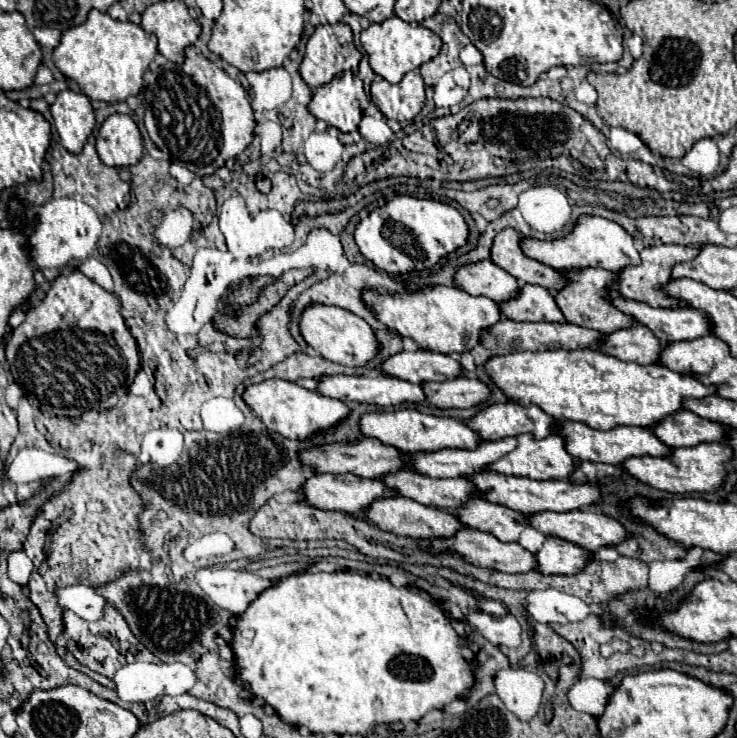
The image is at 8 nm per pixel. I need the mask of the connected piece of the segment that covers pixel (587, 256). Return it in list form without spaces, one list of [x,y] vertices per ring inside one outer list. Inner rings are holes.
[[[580,216],[576,228],[562,240],[534,240],[534,238],[524,238],[524,254],[548,264],[550,268],[556,270],[586,270],[586,268],[606,268],[606,270],[624,270],[626,266],[636,266],[640,264],[640,254],[634,246],[634,238],[616,222],[600,218],[600,216]]]

